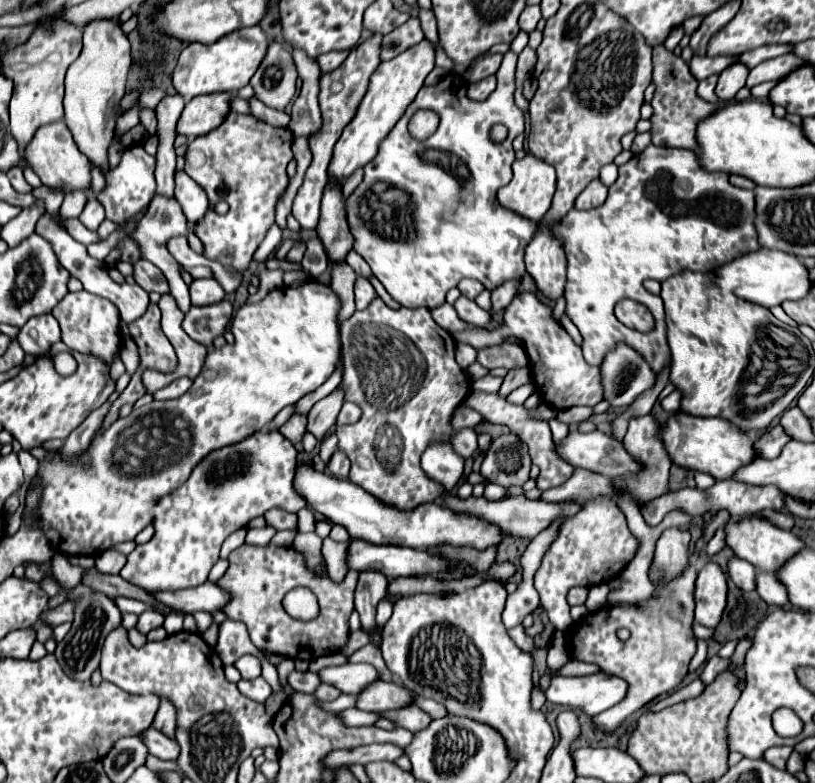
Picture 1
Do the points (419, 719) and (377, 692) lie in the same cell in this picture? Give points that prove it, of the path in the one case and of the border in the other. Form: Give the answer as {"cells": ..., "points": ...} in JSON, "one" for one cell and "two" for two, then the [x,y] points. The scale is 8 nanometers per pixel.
{"cells":"two","points":[[381,714],[391,710],[400,710],[404,707],[416,704]]}

